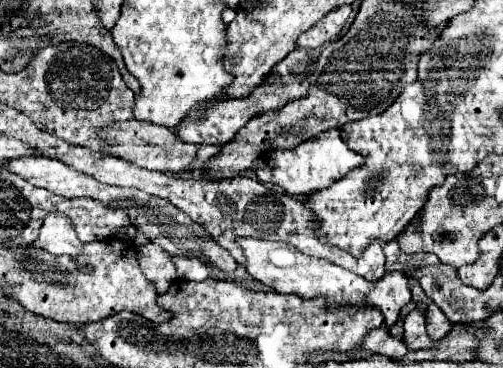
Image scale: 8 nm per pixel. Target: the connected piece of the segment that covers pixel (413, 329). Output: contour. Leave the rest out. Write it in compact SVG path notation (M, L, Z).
M414 307L406 319L404 319L404 335L402 341L406 343L408 351L420 351L420 349L432 349L438 345L438 341L430 339L424 325L424 307Z

